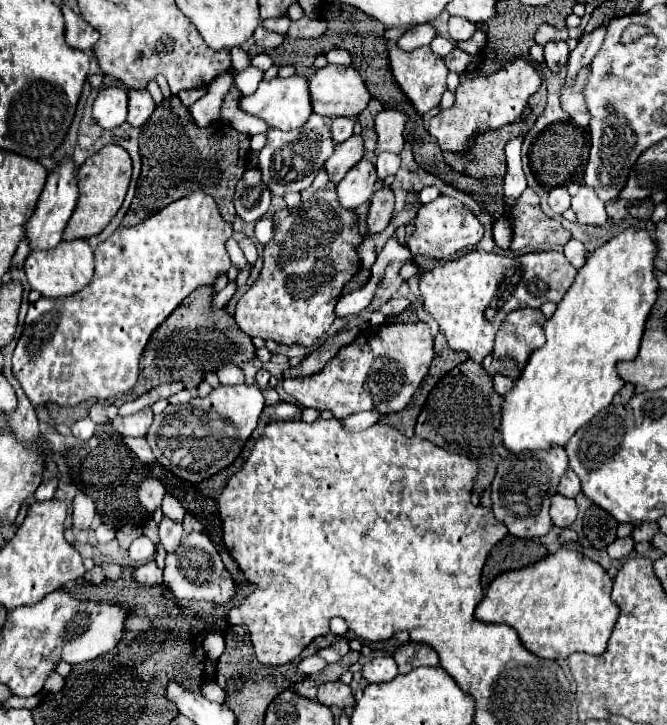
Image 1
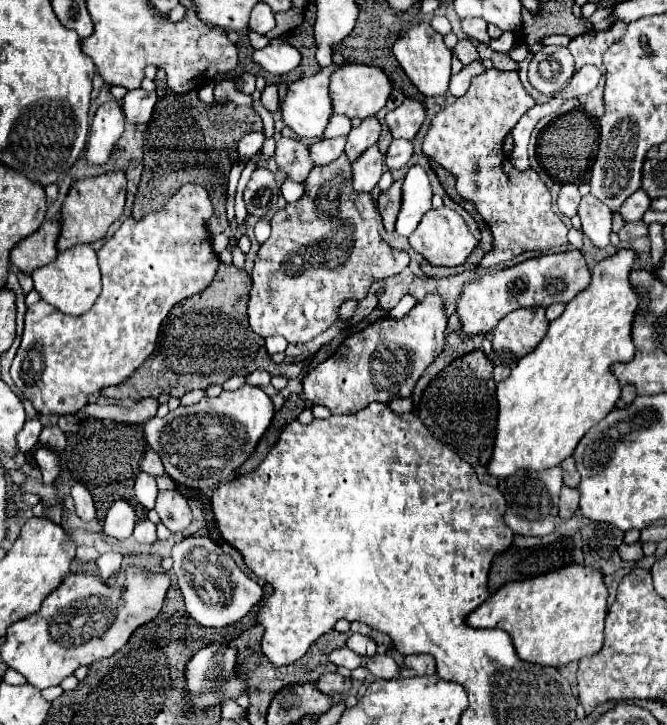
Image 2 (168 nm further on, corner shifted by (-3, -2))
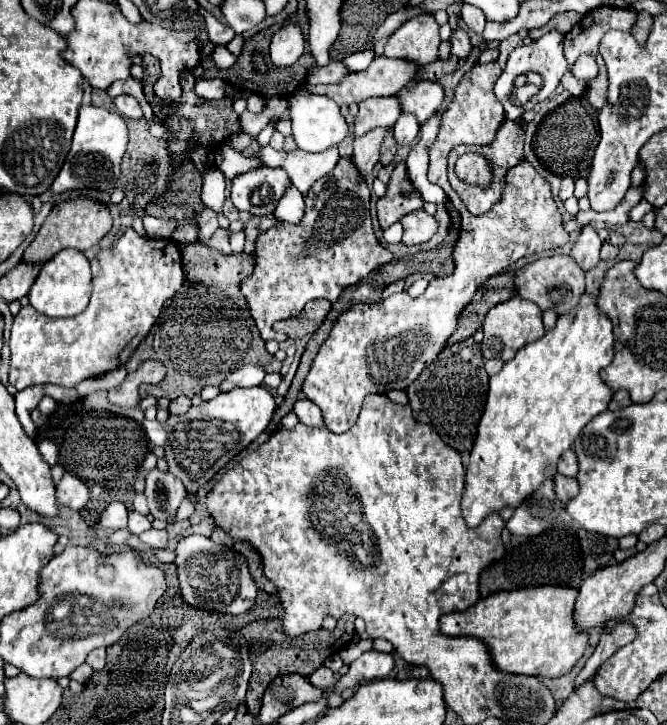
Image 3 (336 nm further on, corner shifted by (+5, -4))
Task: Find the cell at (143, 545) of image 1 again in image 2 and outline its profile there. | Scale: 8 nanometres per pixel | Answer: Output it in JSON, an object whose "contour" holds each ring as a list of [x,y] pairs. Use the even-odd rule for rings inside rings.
{"contour":[[[148,519],[146,521],[140,521],[134,529],[134,539],[138,543],[144,543],[144,545],[152,545],[156,543],[156,525],[150,523]]]}

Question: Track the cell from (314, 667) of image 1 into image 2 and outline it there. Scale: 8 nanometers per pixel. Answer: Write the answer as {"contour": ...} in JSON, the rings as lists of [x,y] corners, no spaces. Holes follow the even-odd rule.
{"contour":[[[342,647],[342,649],[336,649],[330,653],[330,663],[334,663],[336,667],[346,667],[346,669],[356,669],[360,663],[362,663],[362,657],[358,657],[354,651]]]}

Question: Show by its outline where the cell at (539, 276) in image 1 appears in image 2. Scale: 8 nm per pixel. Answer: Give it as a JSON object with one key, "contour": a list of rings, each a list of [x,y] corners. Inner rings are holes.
{"contour":[[[578,249],[542,255],[518,263],[508,269],[484,273],[480,279],[466,283],[456,301],[456,313],[466,337],[492,335],[494,327],[506,313],[520,307],[548,307],[552,303],[570,303],[582,289],[590,285],[590,271]]]}

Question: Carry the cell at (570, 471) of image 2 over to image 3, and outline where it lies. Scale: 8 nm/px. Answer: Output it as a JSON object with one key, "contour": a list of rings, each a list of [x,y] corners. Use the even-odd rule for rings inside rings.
{"contour":[[[568,449],[566,453],[562,453],[560,461],[558,461],[558,473],[574,477],[578,473],[578,461],[576,461],[576,453],[574,449]]]}

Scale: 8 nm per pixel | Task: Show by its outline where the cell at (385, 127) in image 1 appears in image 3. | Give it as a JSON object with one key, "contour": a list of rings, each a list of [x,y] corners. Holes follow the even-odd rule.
{"contour":[[[414,81],[398,93],[402,111],[414,113],[424,123],[444,101],[444,87],[438,81]]]}

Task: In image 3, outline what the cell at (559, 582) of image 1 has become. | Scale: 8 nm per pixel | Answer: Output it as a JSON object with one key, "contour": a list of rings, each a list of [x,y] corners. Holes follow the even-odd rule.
{"contour":[[[554,585],[492,593],[466,611],[442,615],[440,633],[480,639],[486,643],[494,667],[502,673],[558,679],[572,671],[588,645],[588,635],[576,631],[572,623],[576,595],[578,591],[572,587]]]}

